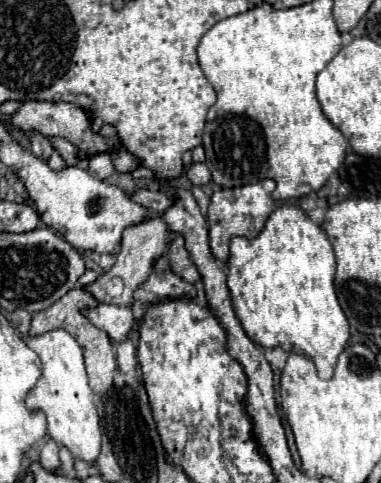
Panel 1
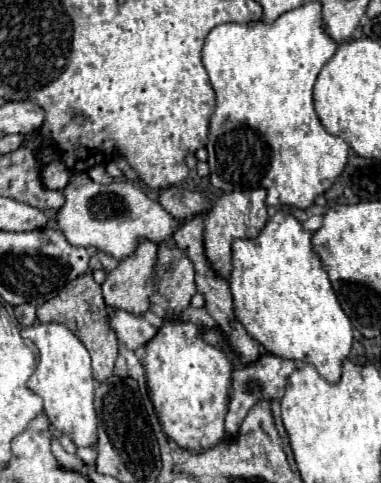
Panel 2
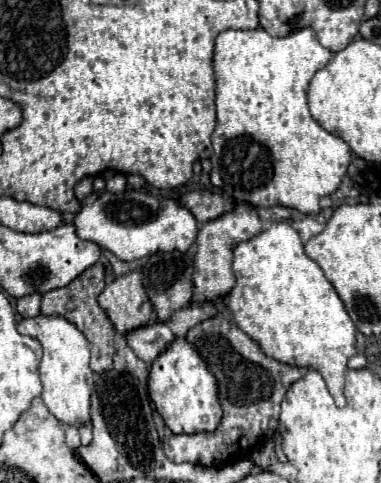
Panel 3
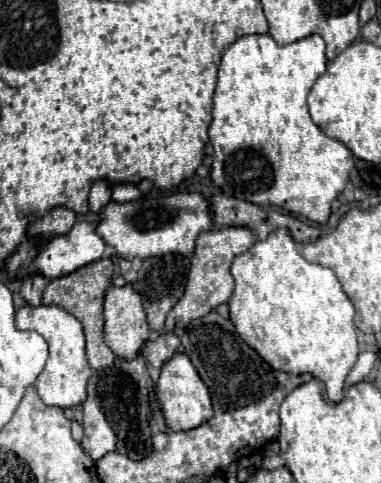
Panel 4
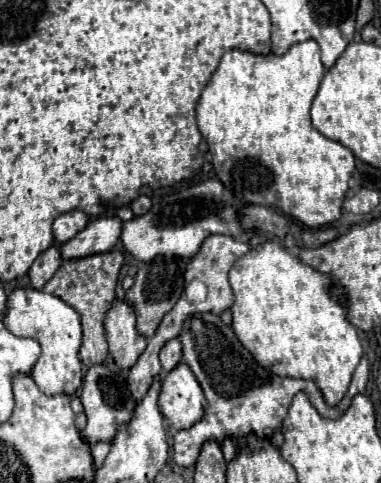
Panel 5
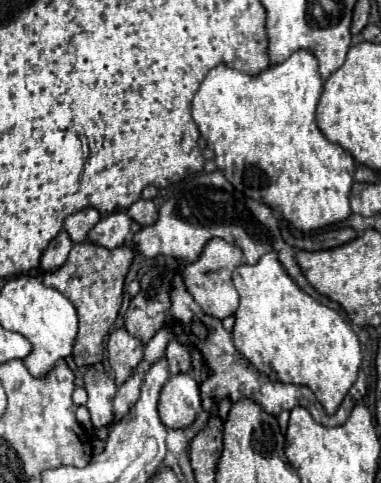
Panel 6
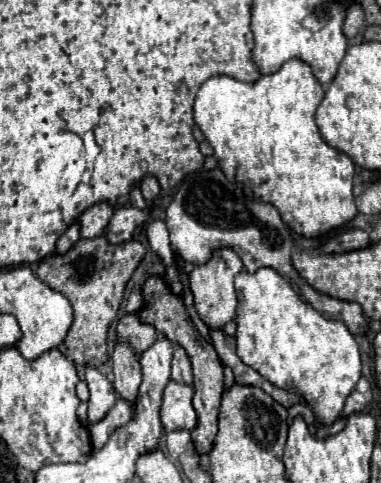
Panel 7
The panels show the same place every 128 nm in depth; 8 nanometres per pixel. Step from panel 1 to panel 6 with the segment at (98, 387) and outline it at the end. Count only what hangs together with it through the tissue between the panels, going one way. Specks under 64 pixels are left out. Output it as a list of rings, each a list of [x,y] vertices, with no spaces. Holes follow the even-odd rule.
[[[80,242],[72,246],[68,260],[60,268],[56,268],[54,272],[42,274],[42,282],[62,292],[74,304],[78,312],[80,328],[72,348],[72,358],[76,366],[92,366],[96,362],[102,362],[104,340],[112,324],[116,322],[116,316],[122,304],[122,294],[124,294],[124,278],[130,270],[132,260],[134,260],[134,250],[130,246],[108,250],[94,242]]]

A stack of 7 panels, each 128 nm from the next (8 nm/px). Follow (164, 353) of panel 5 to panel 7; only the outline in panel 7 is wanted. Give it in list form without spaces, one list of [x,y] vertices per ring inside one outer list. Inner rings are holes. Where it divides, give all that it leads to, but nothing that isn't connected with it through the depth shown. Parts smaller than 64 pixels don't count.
[[[178,344],[174,346],[174,358],[172,358],[172,380],[176,380],[176,382],[184,382],[184,384],[192,386],[192,368],[190,368],[190,360],[188,360],[184,348],[180,348]]]

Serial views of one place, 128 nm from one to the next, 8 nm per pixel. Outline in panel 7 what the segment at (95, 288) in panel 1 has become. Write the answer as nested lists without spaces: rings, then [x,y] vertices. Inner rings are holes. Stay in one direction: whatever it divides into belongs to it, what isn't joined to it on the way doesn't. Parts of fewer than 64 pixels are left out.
[[[116,344],[114,354],[114,390],[120,398],[132,404],[136,408],[138,400],[138,388],[142,382],[142,372],[140,372],[140,362],[134,356],[132,348],[128,344]]]

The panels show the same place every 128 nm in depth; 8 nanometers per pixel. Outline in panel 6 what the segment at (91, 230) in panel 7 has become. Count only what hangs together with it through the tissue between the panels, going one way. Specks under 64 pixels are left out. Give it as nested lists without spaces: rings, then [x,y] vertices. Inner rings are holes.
[[[86,208],[80,212],[74,212],[72,216],[66,218],[64,222],[64,230],[70,234],[72,242],[84,242],[88,232],[98,224],[100,220],[100,212],[96,208]]]

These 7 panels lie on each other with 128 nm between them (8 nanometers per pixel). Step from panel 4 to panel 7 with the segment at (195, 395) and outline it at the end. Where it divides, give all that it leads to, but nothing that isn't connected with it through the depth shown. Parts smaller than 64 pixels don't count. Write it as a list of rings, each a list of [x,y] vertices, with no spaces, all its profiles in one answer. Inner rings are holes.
[[[170,380],[164,390],[164,400],[160,408],[162,426],[166,432],[170,430],[194,430],[198,424],[196,410],[192,406],[194,388],[184,382]]]

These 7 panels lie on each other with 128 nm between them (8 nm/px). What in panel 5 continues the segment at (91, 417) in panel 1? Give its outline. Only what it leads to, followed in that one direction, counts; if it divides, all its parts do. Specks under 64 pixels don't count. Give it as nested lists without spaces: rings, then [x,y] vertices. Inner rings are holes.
[[[14,288],[8,296],[6,308],[8,310],[4,316],[4,326],[14,336],[34,338],[42,348],[40,358],[30,372],[38,388],[48,396],[60,392],[74,394],[76,388],[82,384],[82,364],[78,358],[78,350],[82,344],[82,328],[78,312],[58,296],[34,288]]]

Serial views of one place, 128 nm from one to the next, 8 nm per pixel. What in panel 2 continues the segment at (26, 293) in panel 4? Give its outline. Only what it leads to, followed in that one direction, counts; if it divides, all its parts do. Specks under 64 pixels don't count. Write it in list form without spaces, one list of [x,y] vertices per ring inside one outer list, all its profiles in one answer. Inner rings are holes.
[[[32,304],[16,306],[16,320],[22,326],[32,326],[36,322],[36,306],[32,306]]]

